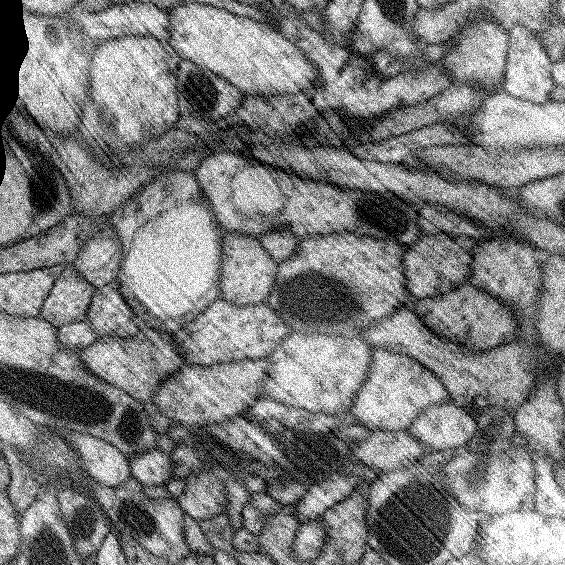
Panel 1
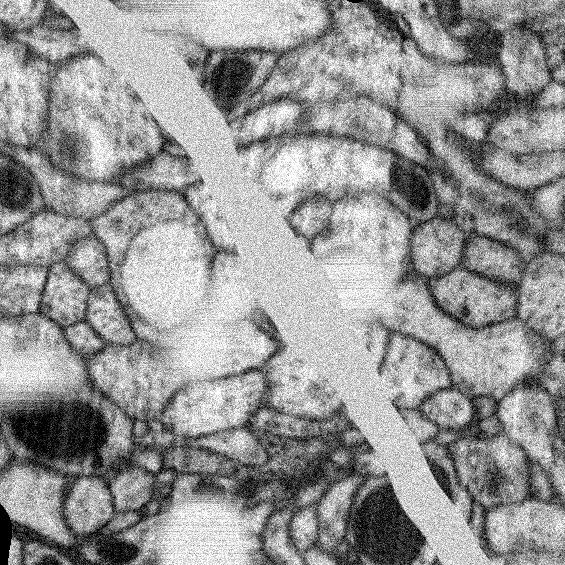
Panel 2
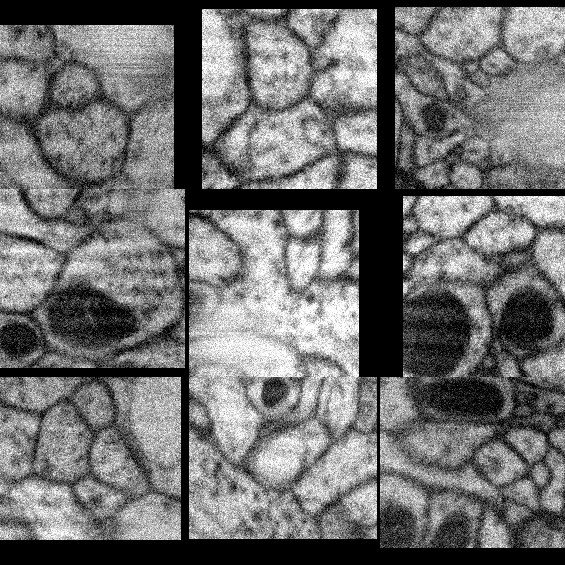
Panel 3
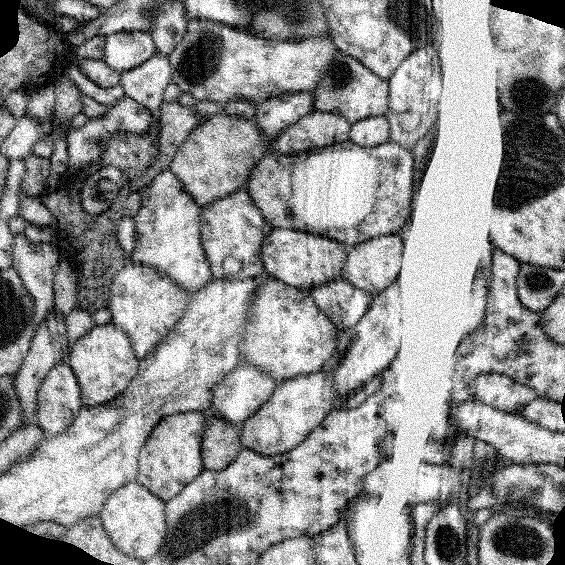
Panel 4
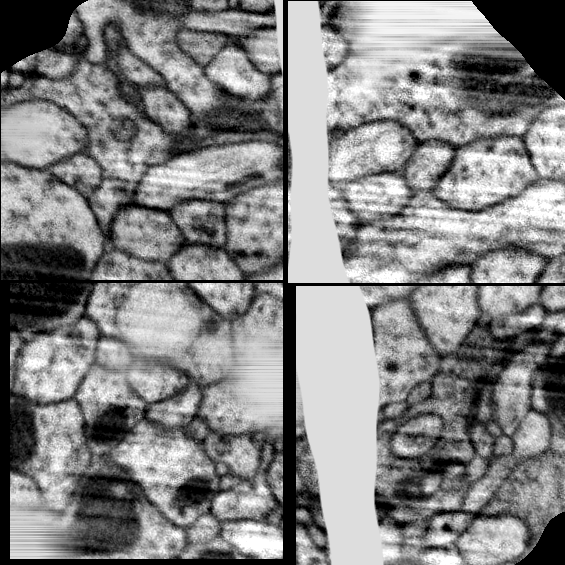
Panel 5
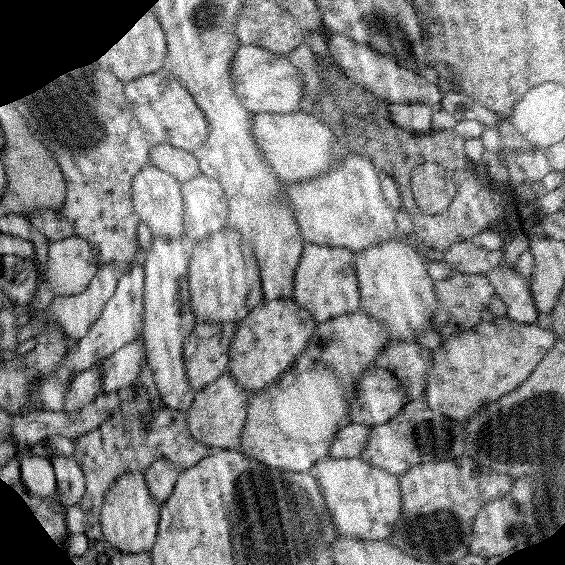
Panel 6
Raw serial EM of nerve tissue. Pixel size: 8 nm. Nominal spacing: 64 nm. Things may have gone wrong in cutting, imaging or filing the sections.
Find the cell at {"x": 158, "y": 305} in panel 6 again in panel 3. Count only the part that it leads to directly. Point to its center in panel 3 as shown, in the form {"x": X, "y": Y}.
{"x": 282, "y": 373}

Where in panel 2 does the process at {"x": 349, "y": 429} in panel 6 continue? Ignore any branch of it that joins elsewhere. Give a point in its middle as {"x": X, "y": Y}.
{"x": 86, "y": 258}

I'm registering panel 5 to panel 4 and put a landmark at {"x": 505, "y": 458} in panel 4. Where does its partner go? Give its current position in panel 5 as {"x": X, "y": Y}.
{"x": 174, "y": 29}

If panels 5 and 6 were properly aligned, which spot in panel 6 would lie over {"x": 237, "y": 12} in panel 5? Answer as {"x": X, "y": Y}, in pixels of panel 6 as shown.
{"x": 26, "y": 308}

